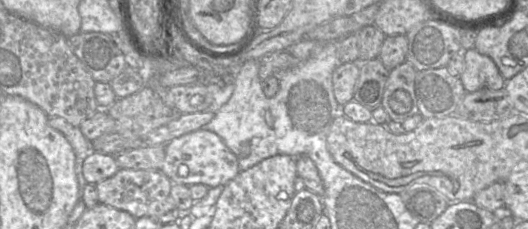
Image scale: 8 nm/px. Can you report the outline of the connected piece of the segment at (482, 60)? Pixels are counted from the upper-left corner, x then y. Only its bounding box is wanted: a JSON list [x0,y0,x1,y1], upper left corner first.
[460,48,505,92]

